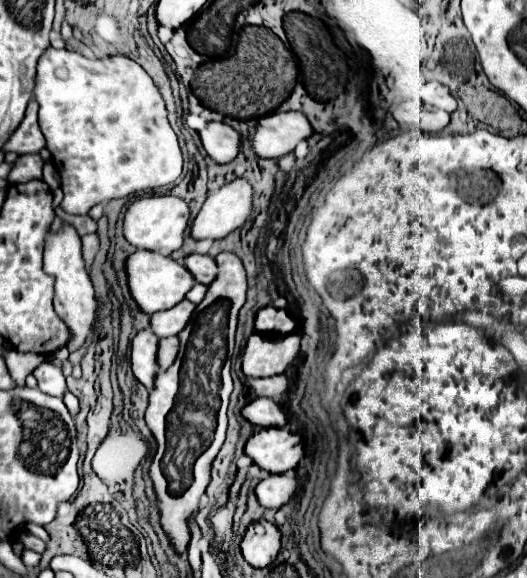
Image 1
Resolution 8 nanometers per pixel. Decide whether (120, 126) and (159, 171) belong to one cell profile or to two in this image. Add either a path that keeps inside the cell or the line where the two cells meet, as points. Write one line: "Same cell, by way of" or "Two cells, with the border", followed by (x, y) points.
Same cell, by way of (150, 142)

